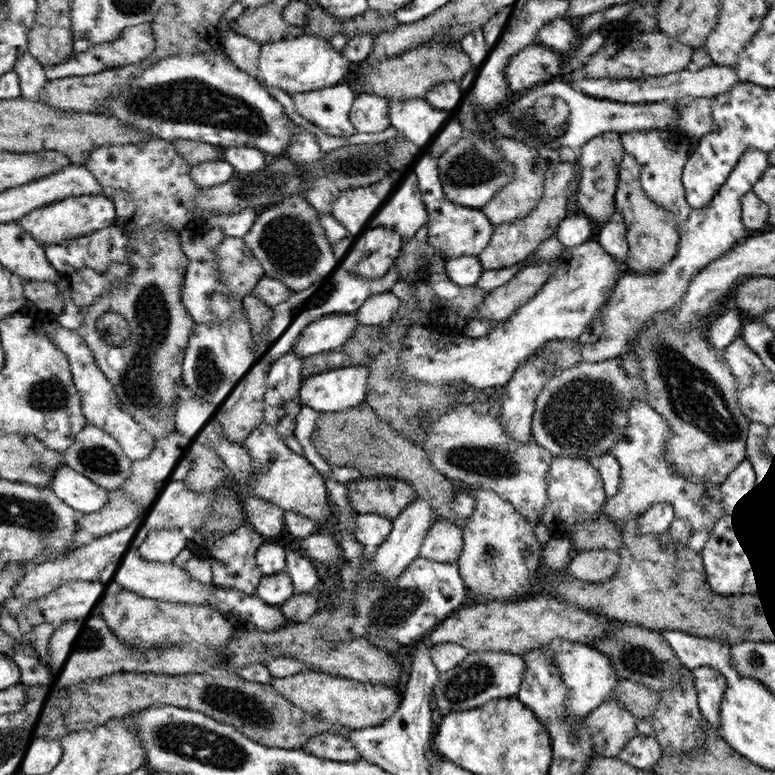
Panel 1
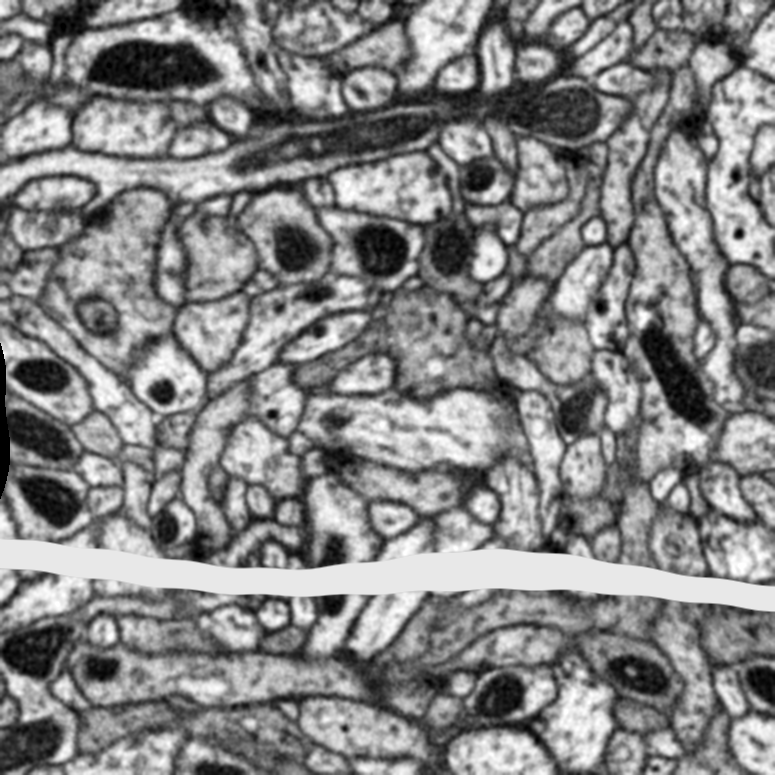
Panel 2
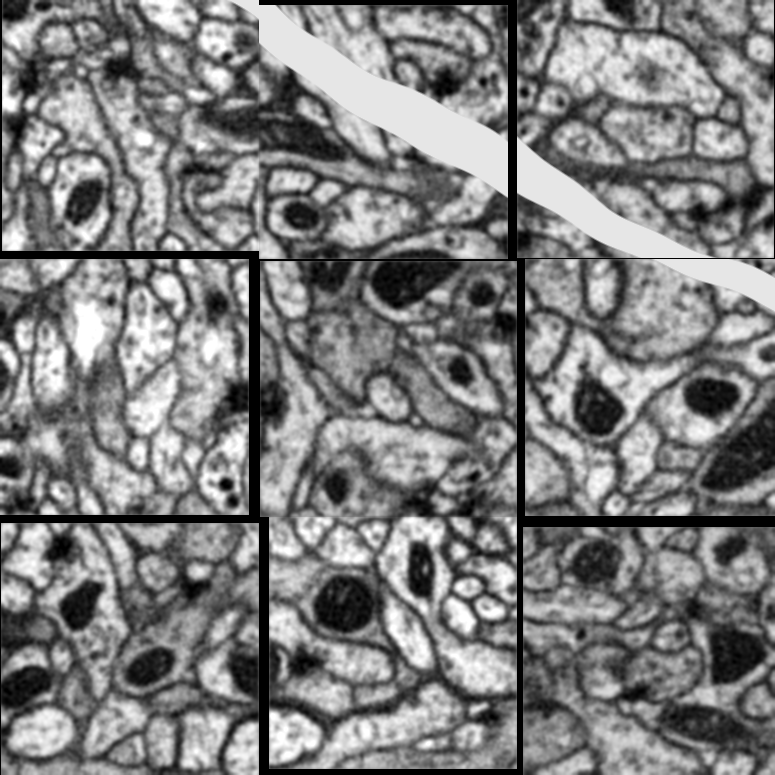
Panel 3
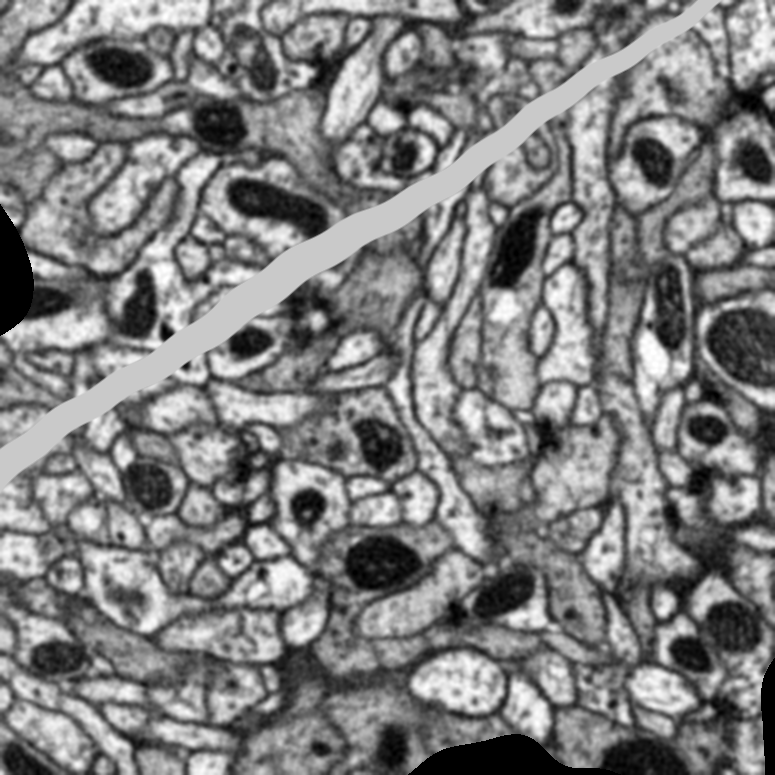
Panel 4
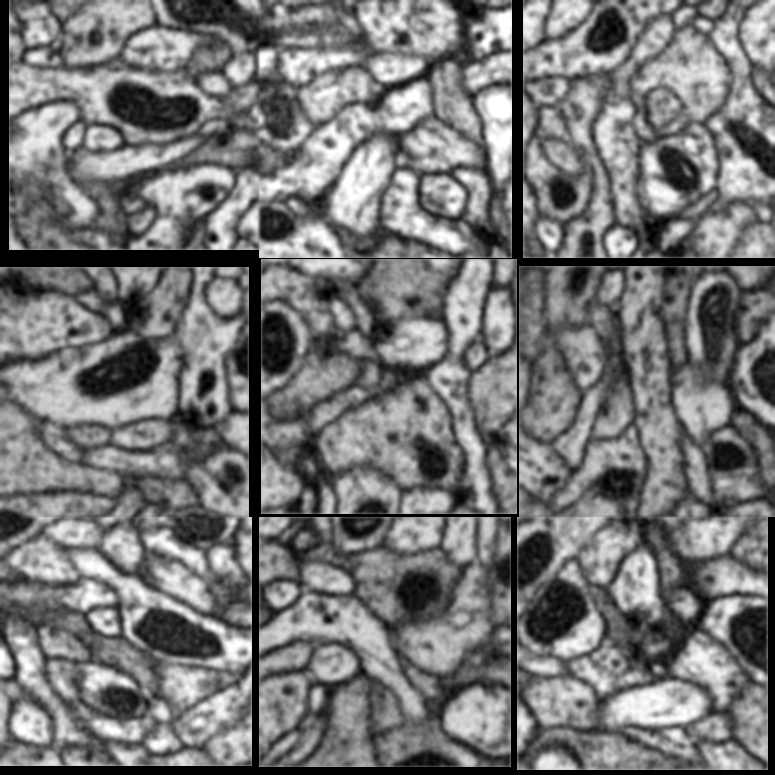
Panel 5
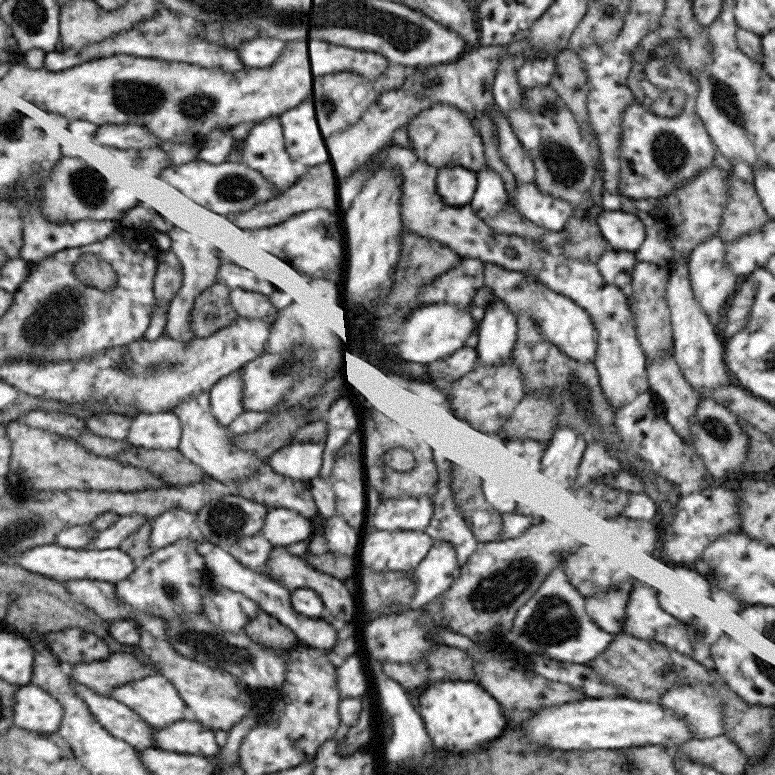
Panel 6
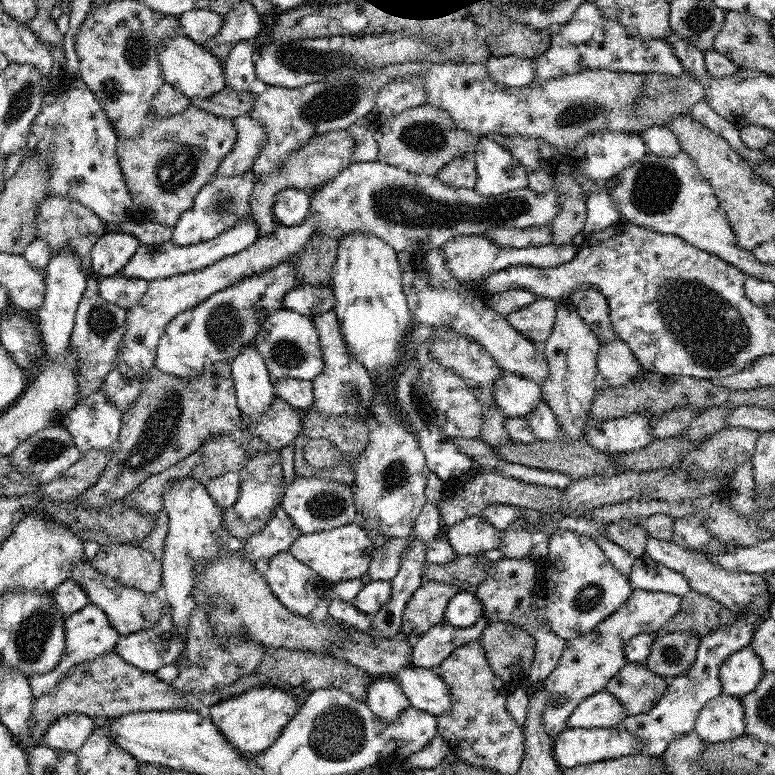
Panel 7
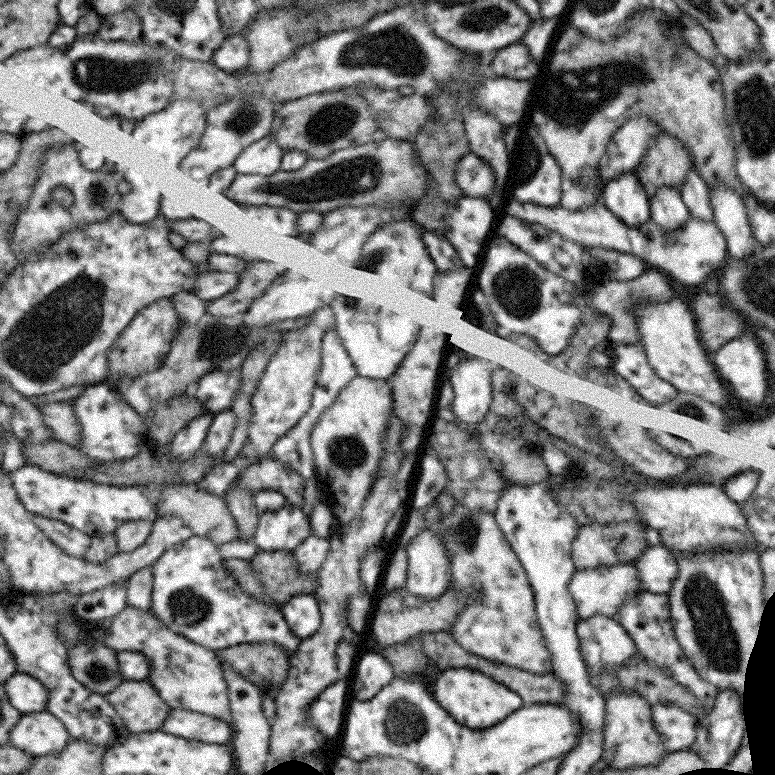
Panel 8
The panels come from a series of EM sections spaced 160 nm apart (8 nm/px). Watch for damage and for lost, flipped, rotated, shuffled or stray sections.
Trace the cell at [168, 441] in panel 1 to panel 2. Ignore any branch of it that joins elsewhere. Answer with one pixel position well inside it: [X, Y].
[138, 485]

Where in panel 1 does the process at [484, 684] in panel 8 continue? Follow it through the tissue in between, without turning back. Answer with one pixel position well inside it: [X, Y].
[503, 741]

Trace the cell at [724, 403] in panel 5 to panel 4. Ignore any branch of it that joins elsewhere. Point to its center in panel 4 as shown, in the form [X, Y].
[664, 430]

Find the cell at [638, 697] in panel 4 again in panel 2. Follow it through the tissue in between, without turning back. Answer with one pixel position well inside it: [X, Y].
[764, 743]

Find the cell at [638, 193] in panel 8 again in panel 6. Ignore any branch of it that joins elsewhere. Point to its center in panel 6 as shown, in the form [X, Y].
[625, 232]

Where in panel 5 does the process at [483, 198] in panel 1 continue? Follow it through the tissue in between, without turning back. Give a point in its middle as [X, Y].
[445, 195]

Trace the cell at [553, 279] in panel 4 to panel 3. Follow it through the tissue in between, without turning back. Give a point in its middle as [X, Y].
[146, 341]

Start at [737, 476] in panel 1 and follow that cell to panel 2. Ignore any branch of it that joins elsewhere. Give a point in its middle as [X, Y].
[720, 485]

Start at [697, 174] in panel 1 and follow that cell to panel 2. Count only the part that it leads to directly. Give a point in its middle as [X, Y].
[741, 103]

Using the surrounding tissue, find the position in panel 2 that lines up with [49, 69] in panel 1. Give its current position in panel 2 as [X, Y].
[41, 32]

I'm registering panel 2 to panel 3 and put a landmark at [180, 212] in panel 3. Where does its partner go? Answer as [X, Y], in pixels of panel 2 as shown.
[592, 197]

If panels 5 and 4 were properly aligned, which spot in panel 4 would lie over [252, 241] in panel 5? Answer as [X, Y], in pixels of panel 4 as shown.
[210, 218]

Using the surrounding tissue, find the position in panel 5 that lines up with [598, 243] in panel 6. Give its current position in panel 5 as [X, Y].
[605, 252]

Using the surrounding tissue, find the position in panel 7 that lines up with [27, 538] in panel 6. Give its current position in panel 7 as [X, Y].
[735, 542]

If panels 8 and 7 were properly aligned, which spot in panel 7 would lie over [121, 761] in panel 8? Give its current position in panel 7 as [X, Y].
[646, 745]

